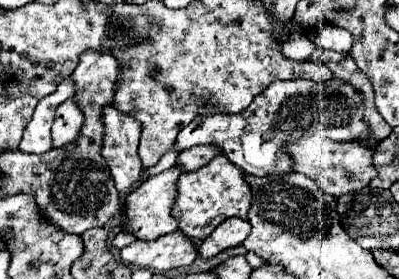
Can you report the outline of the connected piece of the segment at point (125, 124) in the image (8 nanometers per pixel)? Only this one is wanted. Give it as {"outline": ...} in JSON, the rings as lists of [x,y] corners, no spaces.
{"outline":[[[114,105],[102,107],[102,121],[104,121],[104,137],[102,137],[102,151],[100,153],[110,167],[110,173],[114,177],[118,191],[120,191],[120,197],[124,199],[126,193],[130,191],[130,187],[134,187],[140,181],[140,175],[144,171],[142,161],[138,157],[140,123],[130,115],[122,115],[122,111],[118,111]]]}

